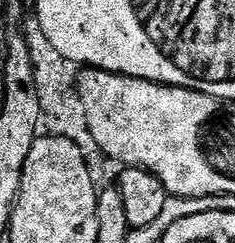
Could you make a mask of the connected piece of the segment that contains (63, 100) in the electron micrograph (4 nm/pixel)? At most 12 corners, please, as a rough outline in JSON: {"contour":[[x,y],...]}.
{"contour":[[39,26],[25,31],[37,135],[79,145],[97,191],[111,185],[71,65]]}

